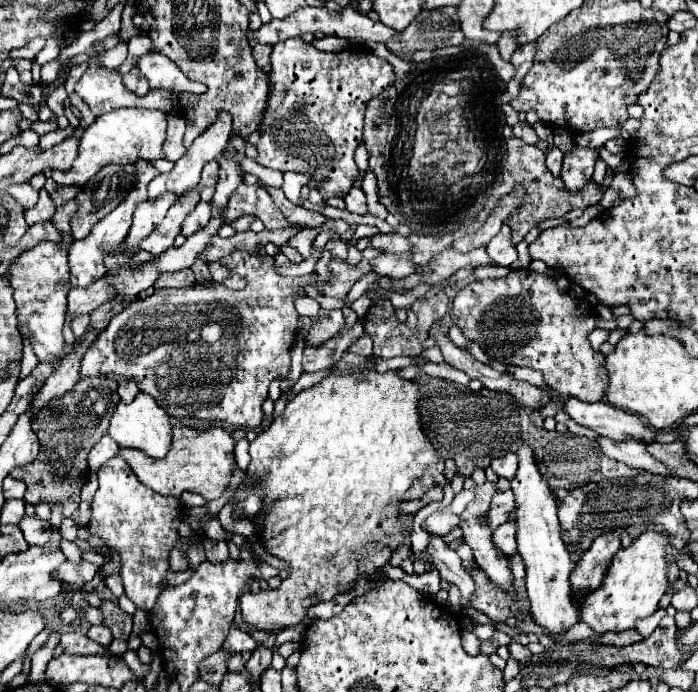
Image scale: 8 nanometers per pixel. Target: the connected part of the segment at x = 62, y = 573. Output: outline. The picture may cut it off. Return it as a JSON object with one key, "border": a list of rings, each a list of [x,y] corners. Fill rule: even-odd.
{"border":[[[66,560],[66,562],[60,566],[60,570],[58,570],[58,578],[60,578],[62,582],[70,584],[68,592],[76,592],[82,584],[86,584],[86,582],[90,582],[90,580],[94,578],[96,570],[98,570],[98,566],[94,566],[94,564],[86,562],[86,560],[82,560],[80,564],[74,564],[74,562]]]}

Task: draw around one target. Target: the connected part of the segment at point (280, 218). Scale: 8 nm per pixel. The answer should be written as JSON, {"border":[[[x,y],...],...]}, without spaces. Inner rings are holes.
{"border":[[[260,182],[252,186],[240,184],[238,190],[234,190],[230,202],[226,204],[226,210],[222,210],[222,224],[230,224],[242,216],[256,216],[264,222],[266,230],[292,226],[292,222],[288,222],[288,218],[280,212],[280,208],[274,204],[272,196]]]}

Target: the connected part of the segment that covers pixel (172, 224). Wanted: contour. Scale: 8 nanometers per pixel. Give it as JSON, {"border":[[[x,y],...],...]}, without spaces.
{"border":[[[192,188],[188,190],[184,196],[180,196],[176,200],[176,204],[170,206],[166,218],[156,226],[156,230],[142,242],[142,250],[148,250],[152,254],[162,254],[166,252],[172,244],[174,238],[180,234],[182,230],[182,220],[186,218],[186,214],[190,214],[190,210],[194,210],[194,206],[200,202],[200,190]]]}

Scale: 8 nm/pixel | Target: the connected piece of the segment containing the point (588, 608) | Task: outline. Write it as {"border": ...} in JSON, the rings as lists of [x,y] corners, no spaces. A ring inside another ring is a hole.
{"border":[[[646,530],[632,542],[632,546],[620,548],[614,554],[602,586],[594,590],[588,596],[586,604],[580,608],[582,620],[596,634],[604,634],[608,630],[614,632],[630,630],[634,628],[638,618],[650,616],[658,610],[660,598],[670,590],[670,580],[668,580],[670,560],[666,556],[666,542],[668,534],[658,530]]]}

